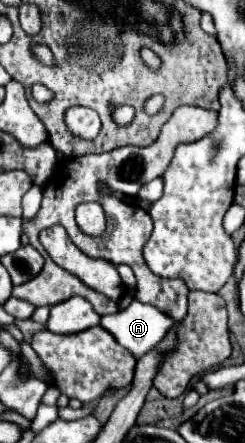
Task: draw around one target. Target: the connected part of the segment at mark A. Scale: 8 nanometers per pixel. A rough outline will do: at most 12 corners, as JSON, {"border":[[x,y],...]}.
{"border":[[138,300],[102,318],[134,358],[152,350],[172,324]]}

